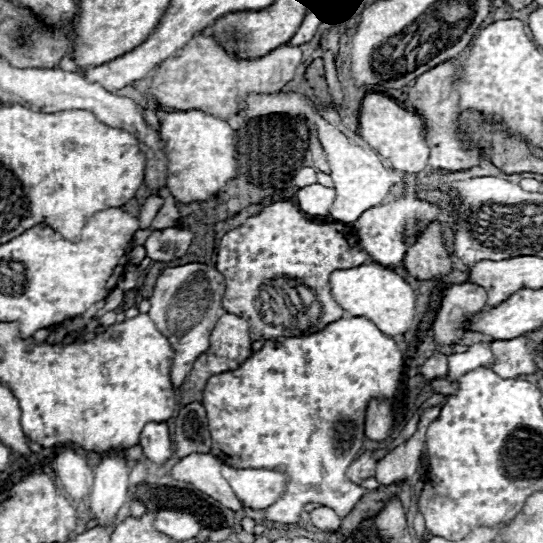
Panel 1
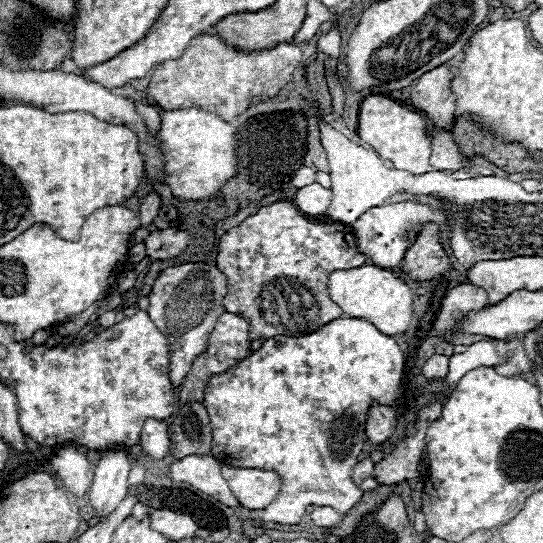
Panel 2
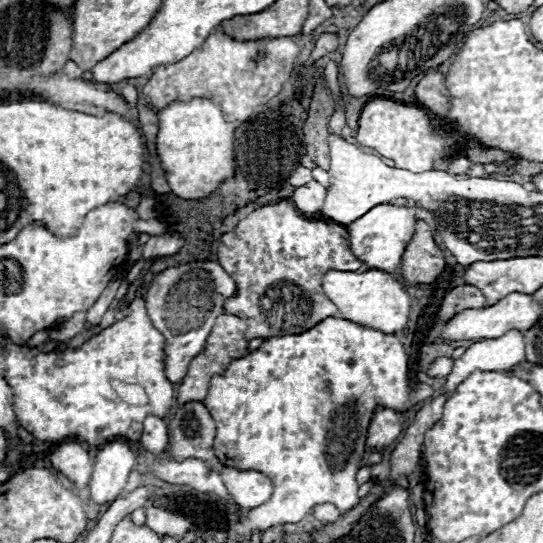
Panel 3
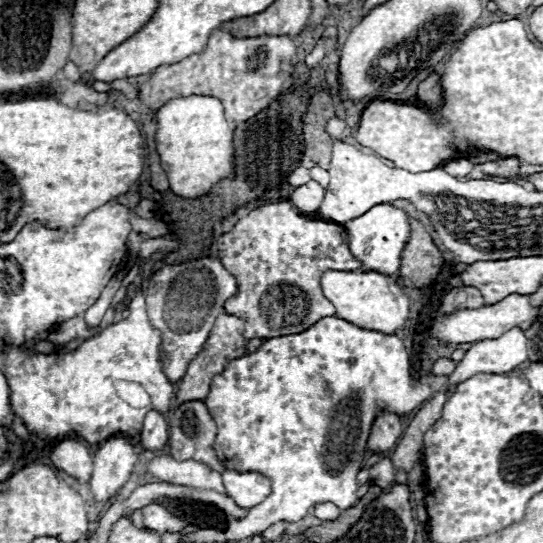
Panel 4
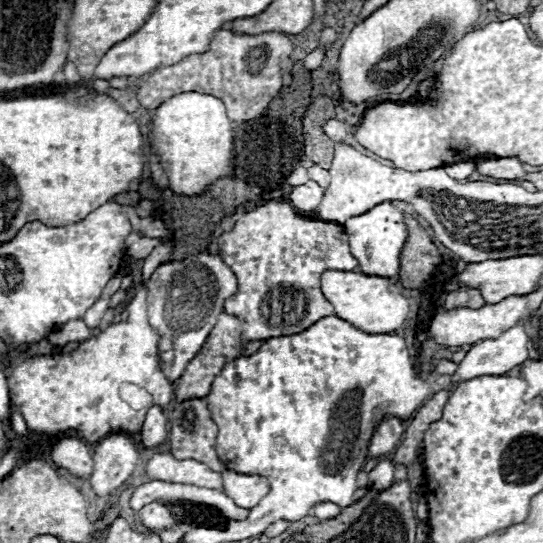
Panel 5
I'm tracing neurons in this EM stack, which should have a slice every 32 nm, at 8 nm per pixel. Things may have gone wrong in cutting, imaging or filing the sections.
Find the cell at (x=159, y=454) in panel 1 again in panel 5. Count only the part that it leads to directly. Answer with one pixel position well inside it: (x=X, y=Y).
(x=155, y=429)

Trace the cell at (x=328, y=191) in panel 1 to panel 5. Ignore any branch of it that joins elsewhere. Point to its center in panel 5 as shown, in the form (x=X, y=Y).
(x=307, y=198)

